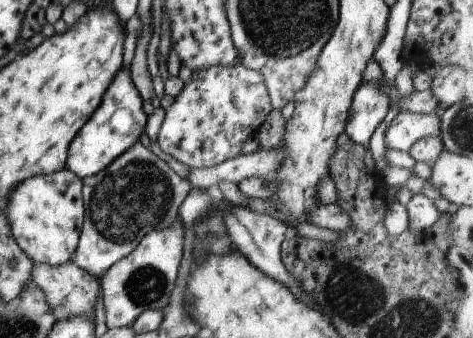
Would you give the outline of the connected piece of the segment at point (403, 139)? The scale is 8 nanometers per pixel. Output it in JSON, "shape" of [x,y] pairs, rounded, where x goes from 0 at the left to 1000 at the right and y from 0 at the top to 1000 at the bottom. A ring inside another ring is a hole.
{"shape":[[[865,328],[841,331],[810,399],[818,441],[848,450],[860,450],[877,417],[903,402],[930,405],[930,349]]]}

